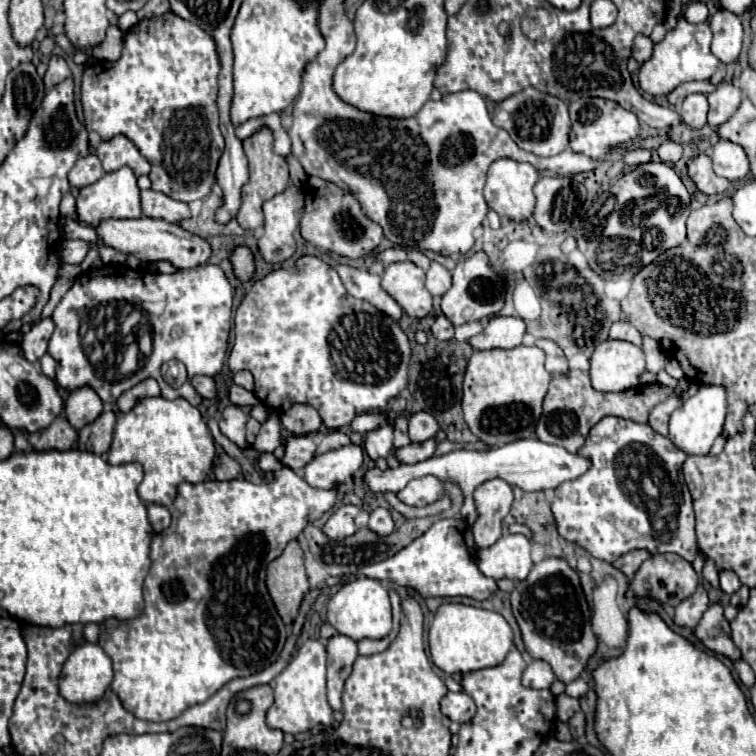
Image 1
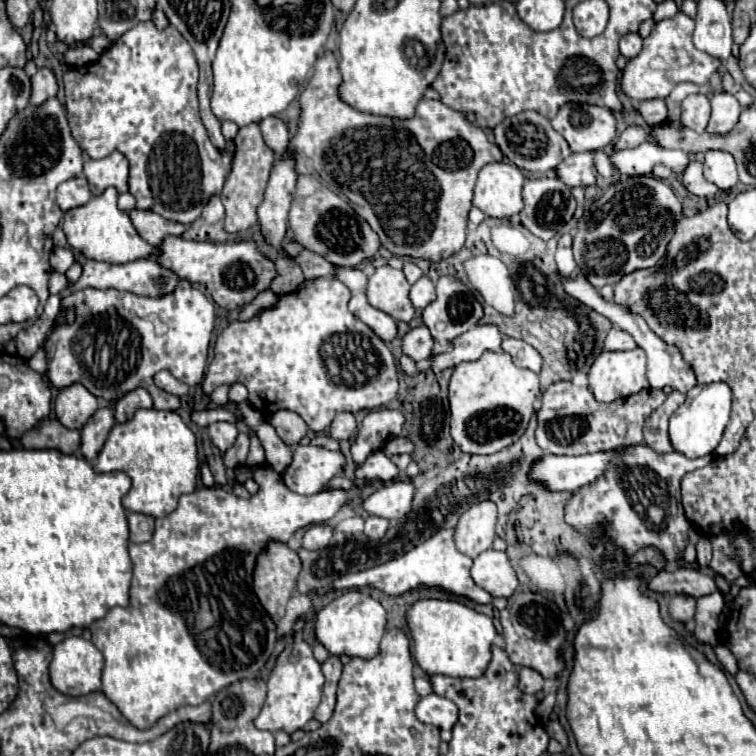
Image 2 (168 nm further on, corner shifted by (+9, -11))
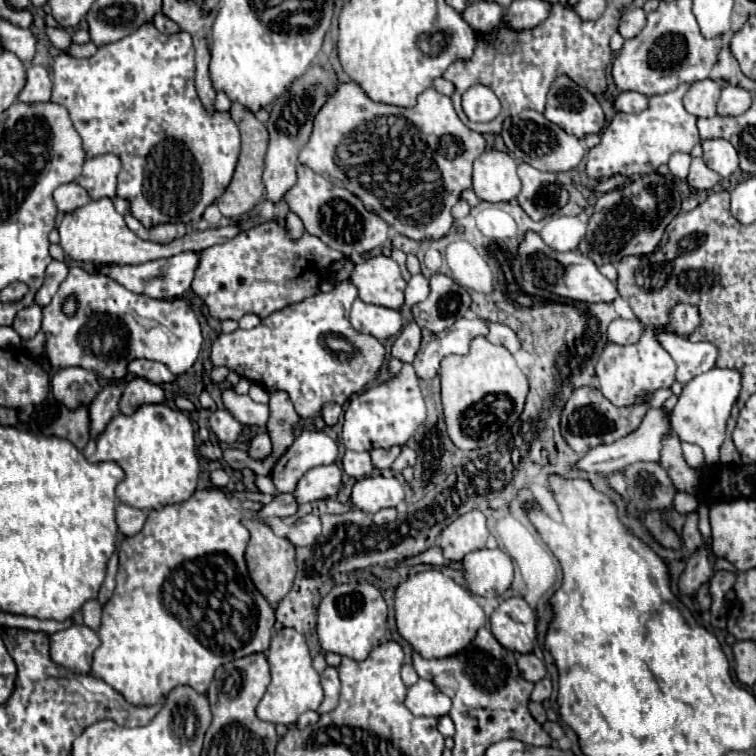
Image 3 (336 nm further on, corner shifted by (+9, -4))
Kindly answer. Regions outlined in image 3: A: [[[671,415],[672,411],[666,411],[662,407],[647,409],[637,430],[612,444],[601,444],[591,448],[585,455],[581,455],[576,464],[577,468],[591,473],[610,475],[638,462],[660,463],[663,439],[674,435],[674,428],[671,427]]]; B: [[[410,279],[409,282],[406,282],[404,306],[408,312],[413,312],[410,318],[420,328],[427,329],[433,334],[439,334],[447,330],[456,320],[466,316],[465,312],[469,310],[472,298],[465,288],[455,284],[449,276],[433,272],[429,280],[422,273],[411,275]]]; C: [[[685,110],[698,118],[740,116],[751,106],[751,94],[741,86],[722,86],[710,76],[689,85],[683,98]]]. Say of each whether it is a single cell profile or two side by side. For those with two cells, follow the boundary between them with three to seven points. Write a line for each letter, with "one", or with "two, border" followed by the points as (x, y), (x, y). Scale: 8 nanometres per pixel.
A: one
B: two, border (429, 280), (428, 294), (408, 309)
C: two, border (722, 88), (715, 104), (716, 114)

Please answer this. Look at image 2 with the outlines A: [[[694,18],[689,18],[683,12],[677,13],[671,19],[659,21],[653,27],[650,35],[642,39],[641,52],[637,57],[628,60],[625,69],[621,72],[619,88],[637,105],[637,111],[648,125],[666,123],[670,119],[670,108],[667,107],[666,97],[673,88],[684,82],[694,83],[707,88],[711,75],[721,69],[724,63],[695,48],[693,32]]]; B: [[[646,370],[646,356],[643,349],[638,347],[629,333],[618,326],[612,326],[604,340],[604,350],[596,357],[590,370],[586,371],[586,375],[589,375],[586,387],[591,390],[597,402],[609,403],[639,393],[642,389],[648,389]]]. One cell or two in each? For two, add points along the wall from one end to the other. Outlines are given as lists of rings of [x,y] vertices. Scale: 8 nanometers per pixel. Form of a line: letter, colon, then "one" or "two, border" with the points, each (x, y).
A: two, border (665, 98), (650, 98), (637, 103)
B: two, border (637, 347), (621, 351), (604, 350)

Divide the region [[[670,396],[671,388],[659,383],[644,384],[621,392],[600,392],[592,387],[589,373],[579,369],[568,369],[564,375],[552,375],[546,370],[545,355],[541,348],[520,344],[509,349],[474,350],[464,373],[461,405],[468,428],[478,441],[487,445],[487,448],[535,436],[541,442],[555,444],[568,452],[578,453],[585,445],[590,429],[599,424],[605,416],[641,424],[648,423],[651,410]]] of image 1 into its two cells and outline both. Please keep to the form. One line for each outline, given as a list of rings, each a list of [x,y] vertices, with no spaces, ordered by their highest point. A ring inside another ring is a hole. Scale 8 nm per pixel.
[[[537,346],[474,350],[463,379],[461,405],[465,423],[487,448],[533,437],[551,377],[545,367],[544,351]]]
[[[568,369],[564,375],[552,375],[534,436],[541,442],[555,444],[568,452],[578,453],[585,445],[590,429],[599,424],[605,416],[641,424],[648,423],[651,410],[670,396],[672,396],[671,388],[659,383],[644,384],[621,392],[600,392],[592,387],[589,373],[579,369]]]

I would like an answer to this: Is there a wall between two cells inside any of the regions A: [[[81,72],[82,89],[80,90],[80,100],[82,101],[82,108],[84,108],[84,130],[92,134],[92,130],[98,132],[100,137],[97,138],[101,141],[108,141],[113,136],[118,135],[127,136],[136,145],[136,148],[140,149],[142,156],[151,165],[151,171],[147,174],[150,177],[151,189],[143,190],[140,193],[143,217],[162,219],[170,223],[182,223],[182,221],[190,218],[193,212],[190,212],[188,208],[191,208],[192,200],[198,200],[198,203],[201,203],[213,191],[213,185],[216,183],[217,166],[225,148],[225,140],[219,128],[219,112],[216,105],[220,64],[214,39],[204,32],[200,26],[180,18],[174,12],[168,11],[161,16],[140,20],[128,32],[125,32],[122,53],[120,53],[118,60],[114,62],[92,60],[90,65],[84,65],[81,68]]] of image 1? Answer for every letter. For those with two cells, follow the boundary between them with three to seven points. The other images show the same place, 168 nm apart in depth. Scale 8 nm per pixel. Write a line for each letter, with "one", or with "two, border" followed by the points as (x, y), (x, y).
A: two, border (150, 189), (161, 191), (174, 199), (187, 202), (190, 205)

